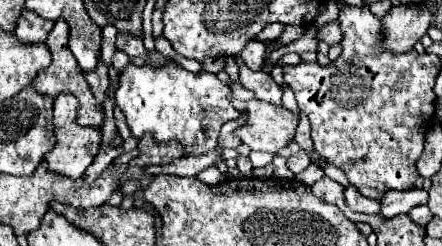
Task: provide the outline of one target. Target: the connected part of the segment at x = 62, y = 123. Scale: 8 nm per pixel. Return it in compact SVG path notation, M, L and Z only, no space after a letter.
M60 95L54 101L54 133L56 133L56 145L54 149L46 155L48 169L52 173L58 173L62 177L70 179L80 179L86 171L86 167L94 161L98 149L100 149L100 135L92 127L80 127L76 123L76 109L78 103L72 95Z

